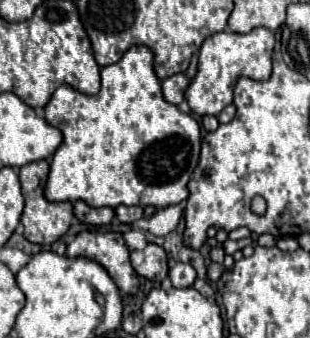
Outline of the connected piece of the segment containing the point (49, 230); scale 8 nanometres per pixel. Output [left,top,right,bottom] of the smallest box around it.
[19,160,73,244]

